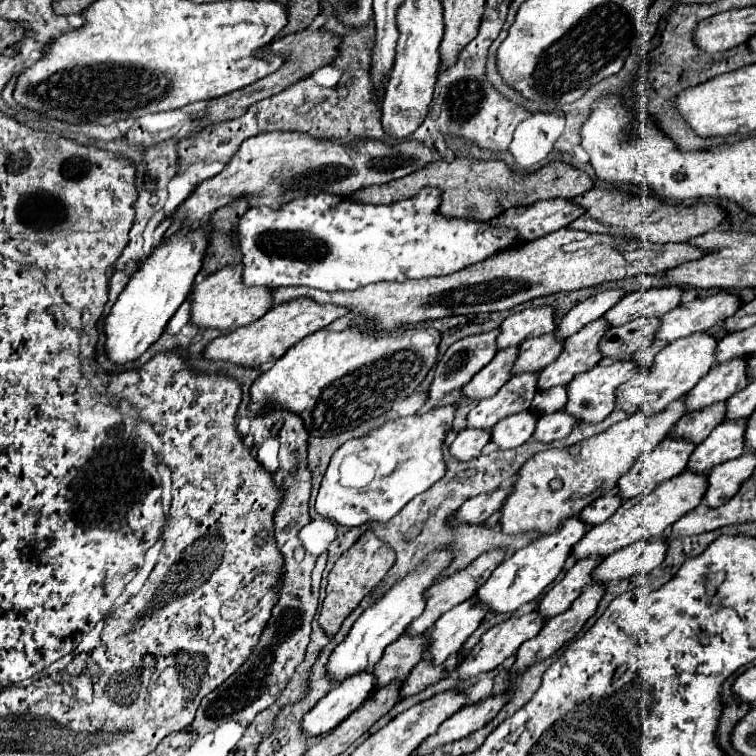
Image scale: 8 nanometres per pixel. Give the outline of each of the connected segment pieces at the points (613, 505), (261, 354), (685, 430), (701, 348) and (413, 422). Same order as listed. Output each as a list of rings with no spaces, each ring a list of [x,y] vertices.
[[[603,494],[599,496],[595,502],[591,502],[589,506],[585,506],[579,514],[579,518],[583,522],[587,522],[589,526],[595,526],[595,524],[601,524],[605,522],[607,518],[611,518],[615,514],[615,510],[621,506],[621,498],[617,494]]]
[[[295,298],[287,304],[277,304],[273,306],[265,316],[261,316],[259,320],[237,328],[233,332],[229,332],[227,336],[215,338],[207,350],[205,350],[205,358],[207,360],[223,360],[223,362],[231,362],[231,364],[239,364],[239,366],[263,366],[269,364],[273,360],[279,360],[291,346],[295,346],[299,340],[303,340],[305,336],[309,336],[315,330],[321,330],[325,326],[329,326],[333,320],[345,316],[349,312],[349,308],[343,306],[335,306],[335,304],[315,304],[311,298]]]
[[[715,402],[703,410],[695,410],[685,414],[675,428],[671,430],[673,436],[683,436],[689,438],[693,444],[703,442],[709,432],[719,426],[725,420],[725,402]]]
[[[695,332],[691,336],[671,342],[655,356],[655,362],[647,374],[631,378],[617,390],[617,408],[627,410],[627,414],[637,412],[645,404],[649,404],[651,414],[665,410],[669,402],[685,396],[707,374],[707,370],[711,370],[711,366],[715,364],[715,352],[717,340],[707,332]]]
[[[457,404],[437,406],[425,414],[389,420],[363,438],[347,440],[333,454],[321,482],[315,500],[317,514],[349,528],[365,522],[391,520],[407,506],[407,502],[445,476],[443,440],[447,432],[451,432],[455,412]]]

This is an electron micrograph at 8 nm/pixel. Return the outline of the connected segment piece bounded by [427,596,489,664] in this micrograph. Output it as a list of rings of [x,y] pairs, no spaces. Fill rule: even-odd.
[[[477,596],[457,604],[449,612],[445,612],[435,626],[429,630],[431,646],[427,654],[437,662],[443,664],[451,654],[457,654],[465,640],[477,630],[481,620],[487,614],[487,606],[477,600]]]

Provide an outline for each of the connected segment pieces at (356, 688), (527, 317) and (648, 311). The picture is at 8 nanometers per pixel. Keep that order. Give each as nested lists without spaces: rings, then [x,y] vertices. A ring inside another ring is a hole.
[[[371,670],[353,674],[339,682],[319,704],[305,714],[303,732],[309,738],[323,736],[335,726],[339,726],[351,712],[355,712],[373,692],[377,680]]]
[[[533,306],[533,308],[525,308],[523,312],[511,314],[501,324],[501,334],[497,338],[499,350],[507,346],[519,346],[527,338],[553,332],[555,330],[553,316],[555,316],[553,306]]]
[[[679,286],[637,290],[637,292],[627,294],[621,302],[617,302],[605,314],[605,320],[609,322],[609,326],[621,326],[635,318],[663,316],[669,310],[679,306],[681,296],[683,296],[683,288],[679,288]]]

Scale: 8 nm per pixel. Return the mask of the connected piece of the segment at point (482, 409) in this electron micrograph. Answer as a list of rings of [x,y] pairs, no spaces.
[[[525,372],[511,376],[511,380],[505,382],[495,396],[477,402],[477,406],[467,416],[467,426],[493,428],[501,418],[529,410],[533,396],[537,392],[537,378],[539,372]]]

